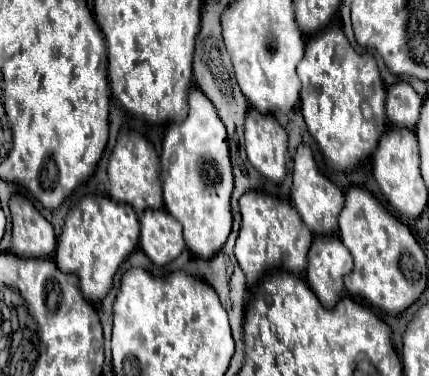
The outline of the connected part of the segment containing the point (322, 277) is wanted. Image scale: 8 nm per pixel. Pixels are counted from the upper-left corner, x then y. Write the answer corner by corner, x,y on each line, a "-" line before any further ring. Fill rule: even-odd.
317,236
309,250
307,282
327,308
333,308
345,292
343,276
353,268
353,256
339,236

